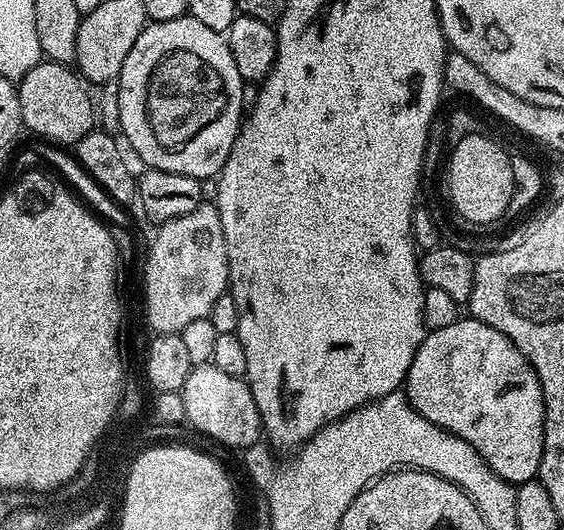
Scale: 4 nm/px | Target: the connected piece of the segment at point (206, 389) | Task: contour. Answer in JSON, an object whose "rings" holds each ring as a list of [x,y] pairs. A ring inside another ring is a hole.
{"rings":[[[212,362],[198,363],[189,372],[187,381],[180,389],[183,397],[183,409],[188,426],[193,426],[195,430],[202,431],[209,439],[214,439],[217,443],[222,443],[225,447],[249,447],[252,448],[258,438],[263,435],[261,426],[261,414],[255,405],[255,397],[251,393],[248,382],[244,378],[236,379],[228,373],[223,373],[220,369],[215,369]]]}

